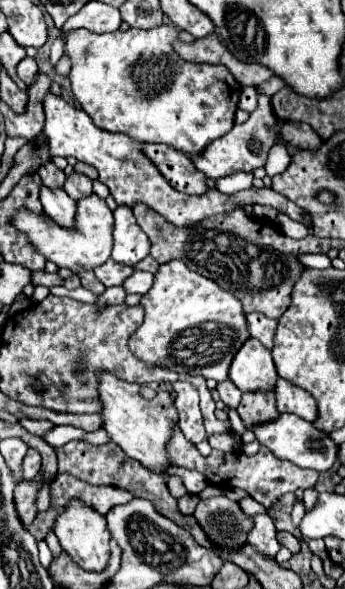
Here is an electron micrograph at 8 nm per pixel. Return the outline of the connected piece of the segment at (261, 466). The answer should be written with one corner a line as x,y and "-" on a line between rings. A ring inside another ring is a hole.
174,428
174,436
168,444
168,452
170,458
176,466
182,468
190,468
190,470
198,470
206,476
206,480
222,490
228,488
242,488
246,490
254,500
258,500
264,508
272,508
272,504
278,502
280,496
288,494
288,492
296,492
296,490
306,490
316,486
318,482
318,474
314,470
300,470
298,466
292,466
292,462
288,460
280,460
276,458
270,450
266,450
264,446
258,450
258,454
254,456
246,456
244,452
214,452
214,456
200,456
200,452
196,450
194,444
190,444
184,434
180,432
180,428

